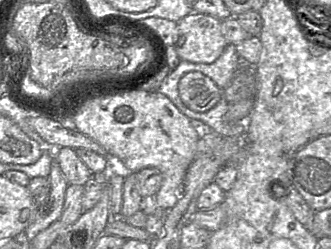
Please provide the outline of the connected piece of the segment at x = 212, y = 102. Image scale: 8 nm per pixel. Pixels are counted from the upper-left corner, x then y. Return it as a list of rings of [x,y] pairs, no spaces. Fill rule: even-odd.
[[[191,71],[180,79],[178,92],[185,106],[203,113],[220,102],[223,91],[210,77],[199,71]]]

